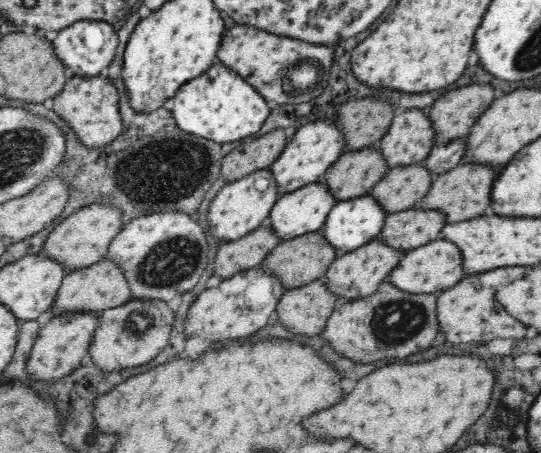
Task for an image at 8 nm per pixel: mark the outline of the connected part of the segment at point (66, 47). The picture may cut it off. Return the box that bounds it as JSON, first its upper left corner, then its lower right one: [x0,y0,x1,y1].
[54,20,118,77]

